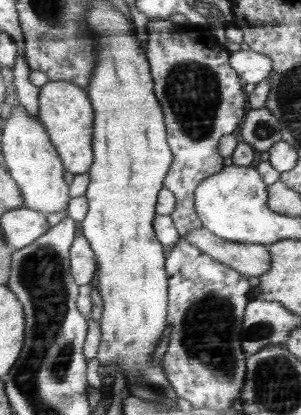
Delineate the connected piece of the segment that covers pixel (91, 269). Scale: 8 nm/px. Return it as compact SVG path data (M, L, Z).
M84 235L76 237L70 247L70 270L79 288L89 285L96 272L96 262L94 262L96 256L92 254L92 251L93 248Z

